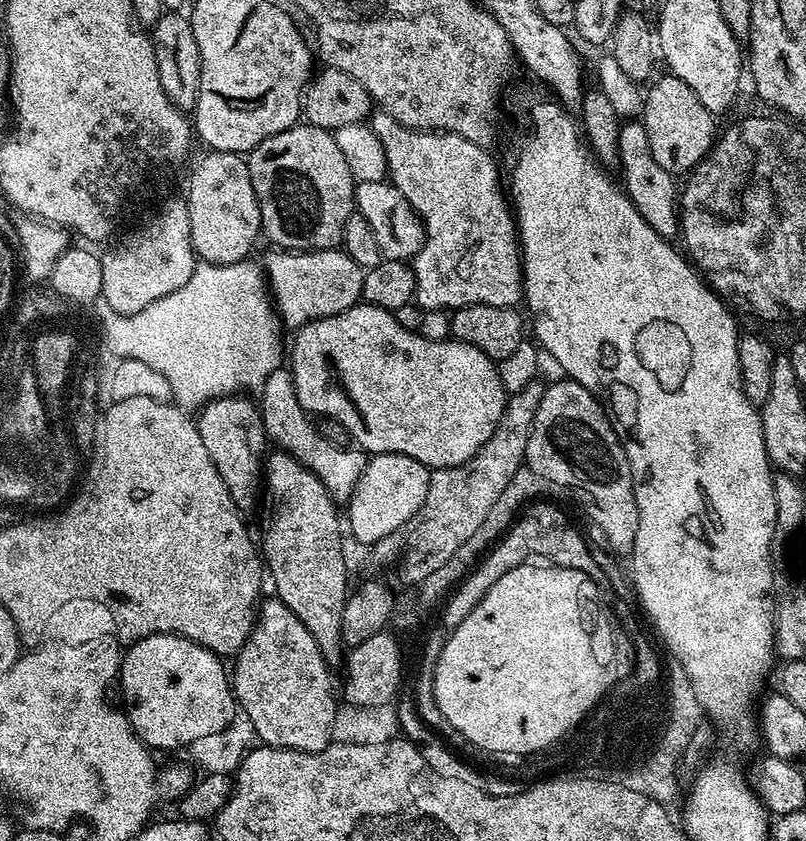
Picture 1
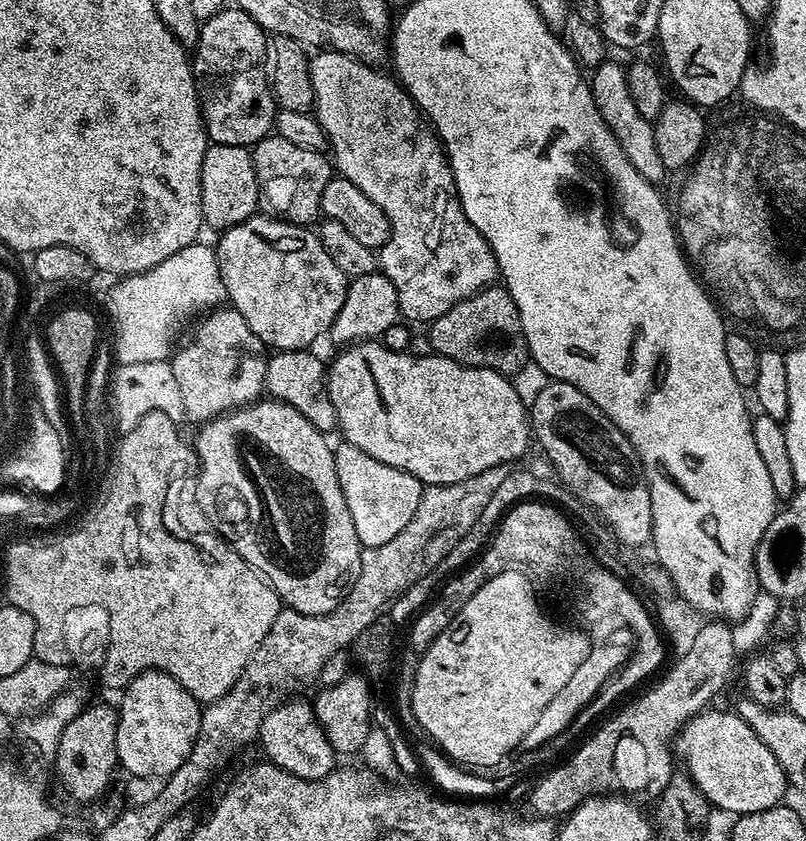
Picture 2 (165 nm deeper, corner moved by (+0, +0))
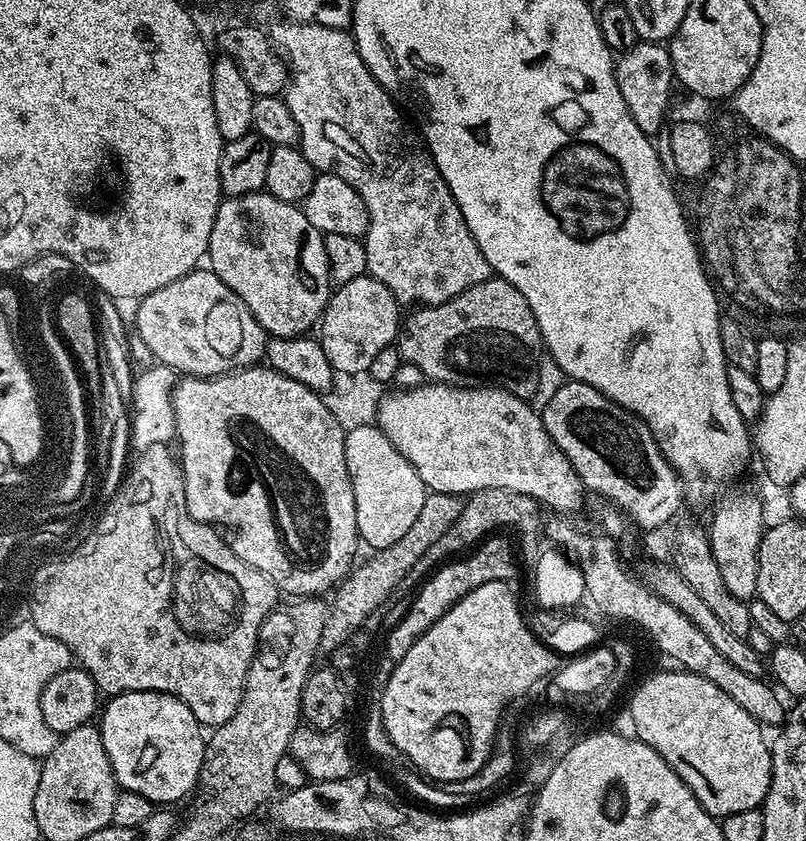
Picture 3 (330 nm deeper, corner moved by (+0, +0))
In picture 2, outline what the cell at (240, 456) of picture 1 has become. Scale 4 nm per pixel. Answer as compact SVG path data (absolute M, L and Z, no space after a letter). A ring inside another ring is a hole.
M217 306L207 314L201 315L195 324L196 329L193 330L192 337L184 345L181 343L170 357L174 375L178 378L178 385L182 390L187 419L200 420L199 422L215 420L226 412L247 408L249 404L261 399L266 392L264 383L270 352L258 338L258 334L254 334L254 330L246 326L246 318L242 318L242 314L238 314L231 306Z

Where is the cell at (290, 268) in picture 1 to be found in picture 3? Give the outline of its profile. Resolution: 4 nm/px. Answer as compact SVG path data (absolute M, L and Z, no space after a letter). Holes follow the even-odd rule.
M266 190L230 196L221 199L218 206L214 230L210 230L206 260L212 263L209 264L211 272L222 278L222 282L226 282L226 286L246 302L250 314L258 318L269 337L303 336L319 325L320 315L334 291L324 237L325 233L310 226L306 214L297 205L282 202Z

